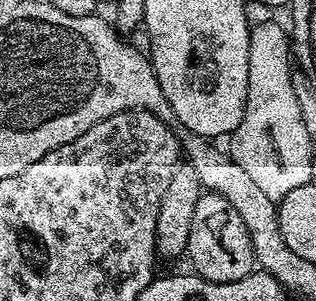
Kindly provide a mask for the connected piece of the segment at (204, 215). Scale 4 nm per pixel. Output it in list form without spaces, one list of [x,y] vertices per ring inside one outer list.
[[[201,192],[198,207],[194,211],[194,223],[190,223],[190,239],[186,261],[189,261],[191,272],[197,277],[210,283],[234,283],[238,279],[246,279],[257,268],[255,253],[251,247],[250,234],[246,231],[245,223],[234,207],[220,194]]]

